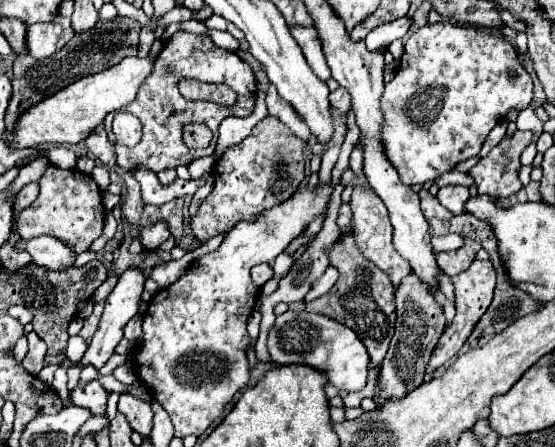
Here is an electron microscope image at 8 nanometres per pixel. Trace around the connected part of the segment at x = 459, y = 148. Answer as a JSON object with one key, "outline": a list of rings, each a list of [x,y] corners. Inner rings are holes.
{"outline":[[[428,23],[408,37],[396,75],[384,87],[382,115],[386,115],[386,127],[382,127],[382,149],[402,183],[424,185],[450,171],[458,161],[476,157],[492,127],[510,111],[524,111],[530,105],[532,95],[532,77],[508,41],[478,27]]]}

